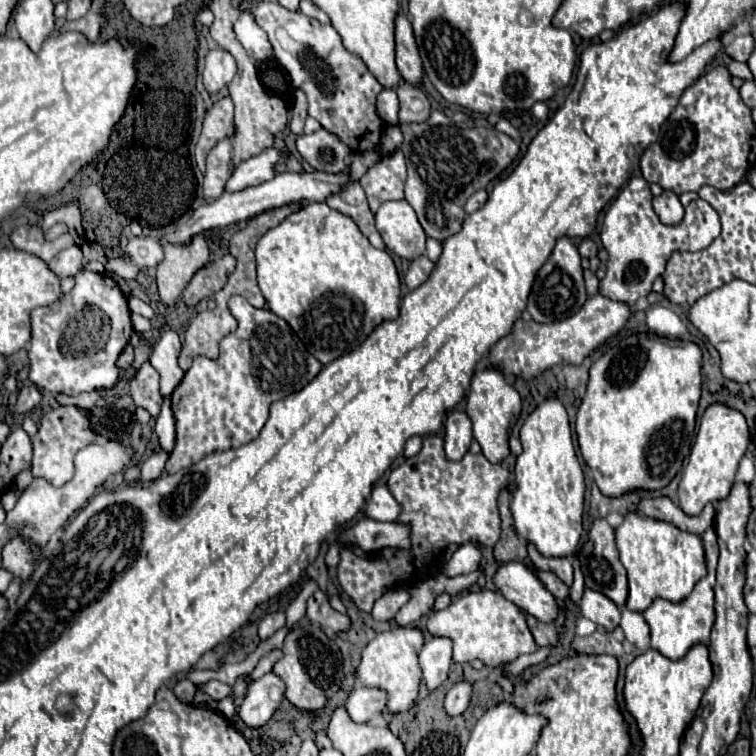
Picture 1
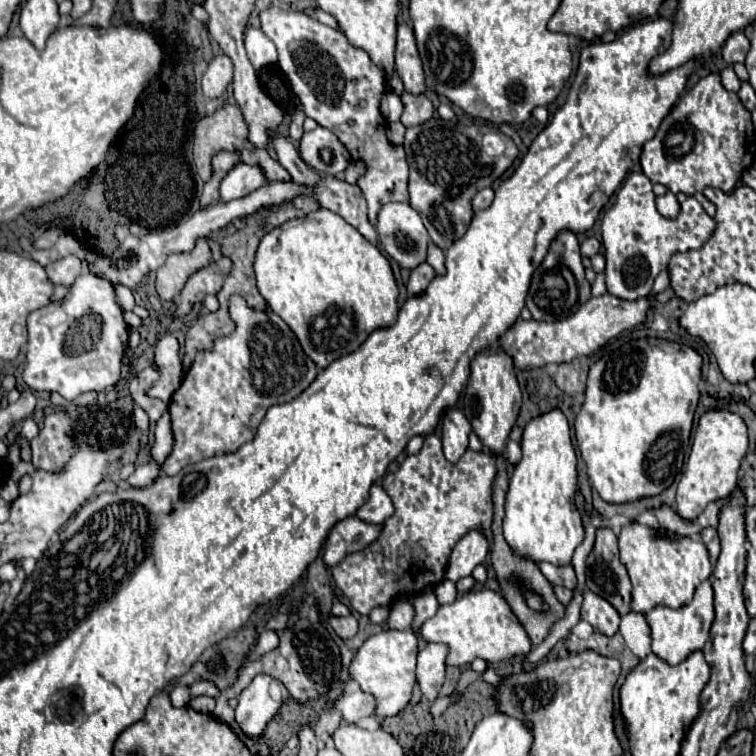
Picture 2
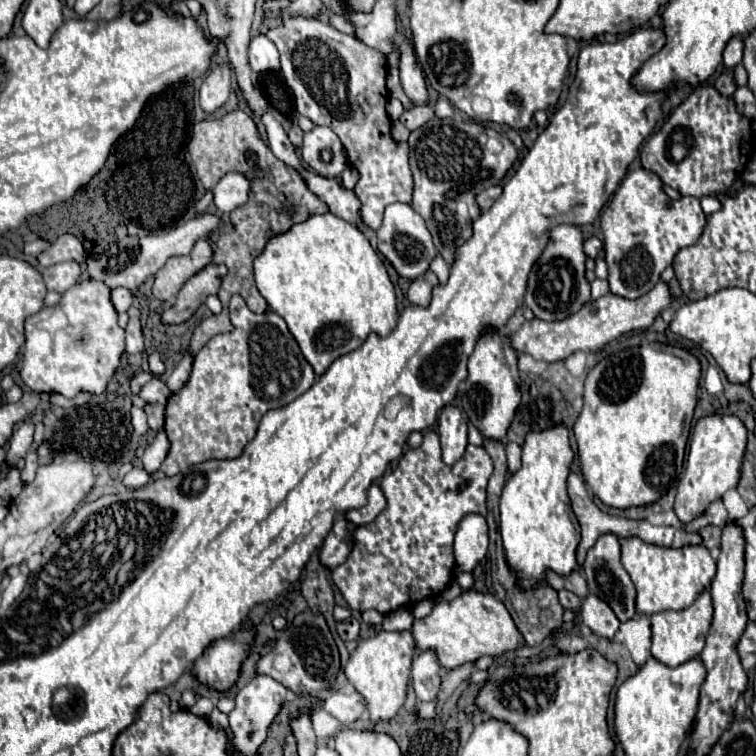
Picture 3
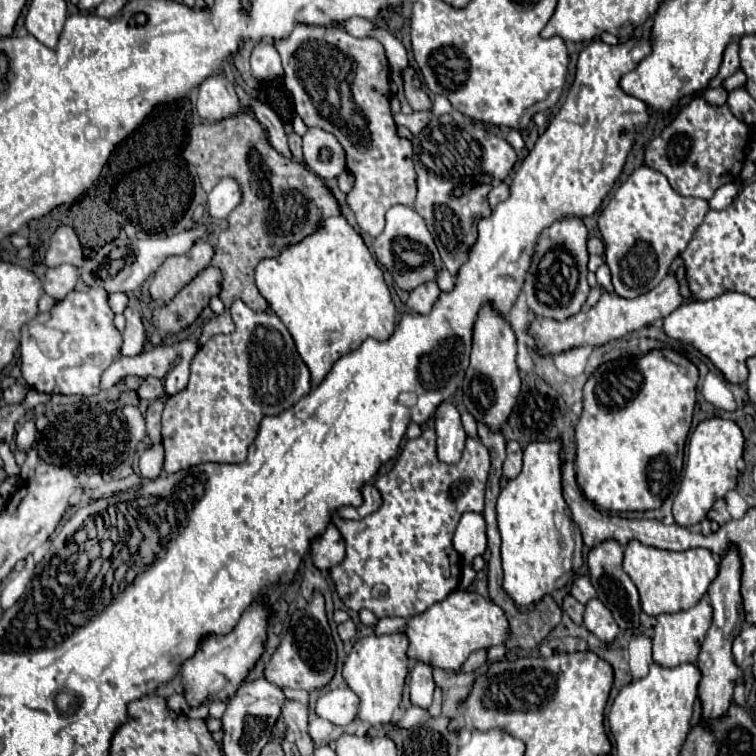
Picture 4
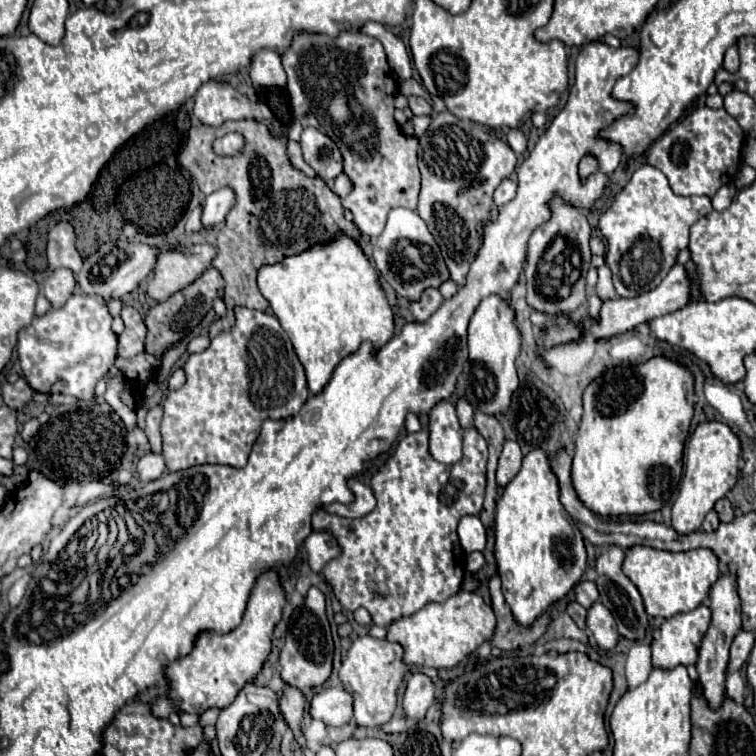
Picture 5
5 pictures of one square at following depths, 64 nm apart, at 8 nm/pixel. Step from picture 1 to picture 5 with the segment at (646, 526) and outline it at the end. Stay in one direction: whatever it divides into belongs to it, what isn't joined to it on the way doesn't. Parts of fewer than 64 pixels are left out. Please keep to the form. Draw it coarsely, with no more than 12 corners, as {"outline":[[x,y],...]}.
{"outline":[[636,544],[624,574],[646,614],[670,618],[708,598],[718,558],[708,548]]}

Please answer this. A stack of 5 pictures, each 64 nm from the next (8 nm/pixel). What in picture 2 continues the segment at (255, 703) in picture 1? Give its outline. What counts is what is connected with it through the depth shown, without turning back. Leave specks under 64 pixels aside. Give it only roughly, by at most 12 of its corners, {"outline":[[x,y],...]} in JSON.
{"outline":[[258,674],[242,690],[236,722],[258,738],[282,702],[284,684]]}

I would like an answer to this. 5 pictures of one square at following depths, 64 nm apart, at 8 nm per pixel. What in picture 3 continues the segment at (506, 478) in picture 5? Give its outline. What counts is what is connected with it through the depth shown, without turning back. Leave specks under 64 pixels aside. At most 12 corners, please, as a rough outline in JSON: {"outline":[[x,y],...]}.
{"outline":[[508,442],[508,470],[520,468],[520,446]]}

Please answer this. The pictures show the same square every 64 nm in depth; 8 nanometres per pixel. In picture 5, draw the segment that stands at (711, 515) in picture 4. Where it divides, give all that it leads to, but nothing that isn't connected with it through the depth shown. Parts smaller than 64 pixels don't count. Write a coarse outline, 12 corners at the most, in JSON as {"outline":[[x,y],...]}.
{"outline":[[726,498],[718,500],[714,510],[720,522],[734,518],[732,506]]}

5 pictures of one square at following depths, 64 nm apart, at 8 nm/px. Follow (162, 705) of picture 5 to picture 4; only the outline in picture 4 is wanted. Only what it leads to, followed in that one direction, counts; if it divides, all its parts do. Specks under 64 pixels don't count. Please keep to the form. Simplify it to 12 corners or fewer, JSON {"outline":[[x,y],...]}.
{"outline":[[184,694],[168,698],[168,708],[186,714],[190,704]]}

